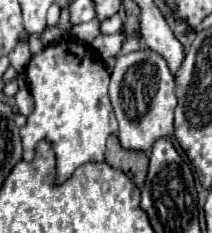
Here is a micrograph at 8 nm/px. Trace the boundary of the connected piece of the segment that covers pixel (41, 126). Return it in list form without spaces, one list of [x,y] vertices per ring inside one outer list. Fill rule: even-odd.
[[[72,37],[62,39],[54,45],[44,47],[38,55],[34,55],[26,67],[26,79],[30,93],[36,101],[34,111],[28,115],[28,123],[20,129],[22,145],[24,145],[24,159],[30,161],[34,157],[34,147],[40,139],[48,139],[56,151],[56,179],[66,181],[72,171],[88,161],[104,161],[106,151],[106,139],[110,133],[118,131],[118,121],[114,115],[114,109],[110,105],[108,97],[108,83],[110,73],[104,65],[104,61],[86,45],[74,41]]]

